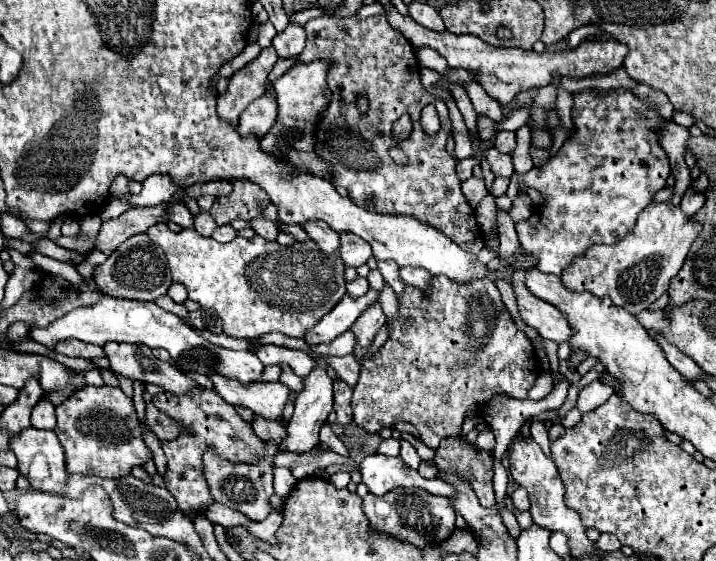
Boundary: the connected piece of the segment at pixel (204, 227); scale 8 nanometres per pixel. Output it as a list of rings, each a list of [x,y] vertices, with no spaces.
[[[201,212],[199,216],[195,216],[195,230],[201,236],[211,236],[215,228],[217,228],[217,224],[215,224],[215,220],[207,212]]]

